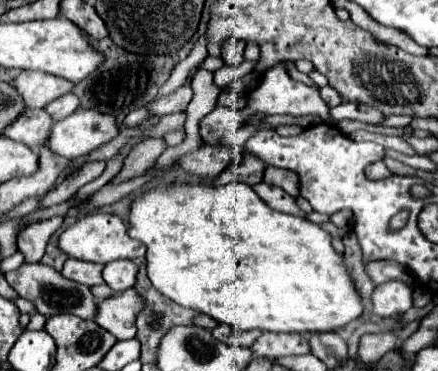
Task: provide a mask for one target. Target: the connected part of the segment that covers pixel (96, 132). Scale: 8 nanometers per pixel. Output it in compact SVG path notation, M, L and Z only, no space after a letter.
M76 110L64 120L58 120L46 140L46 148L68 160L88 154L100 144L118 136L114 116L100 116L100 112Z

